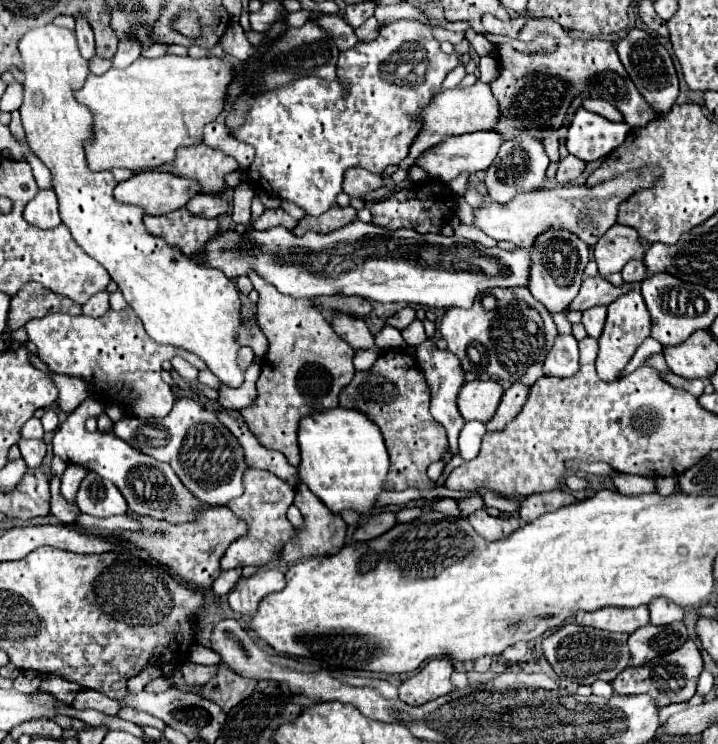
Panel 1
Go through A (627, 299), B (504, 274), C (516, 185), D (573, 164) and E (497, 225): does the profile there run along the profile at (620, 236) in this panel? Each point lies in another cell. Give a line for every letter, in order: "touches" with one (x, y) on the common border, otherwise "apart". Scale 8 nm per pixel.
A: apart
B: apart
C: apart
D: apart
E: touches (603, 233)

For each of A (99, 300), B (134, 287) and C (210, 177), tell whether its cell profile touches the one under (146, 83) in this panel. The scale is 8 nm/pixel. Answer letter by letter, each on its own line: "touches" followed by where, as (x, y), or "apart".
A: apart
B: touches (91, 127)
C: touches (178, 148)

